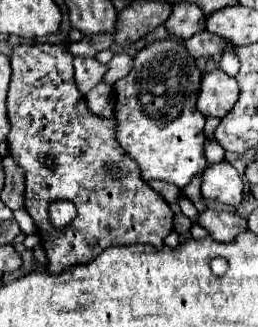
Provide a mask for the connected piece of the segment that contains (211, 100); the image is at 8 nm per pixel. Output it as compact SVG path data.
M223 70L205 72L197 92L197 108L205 116L223 118L235 104L237 94L237 80L233 76L225 74Z

